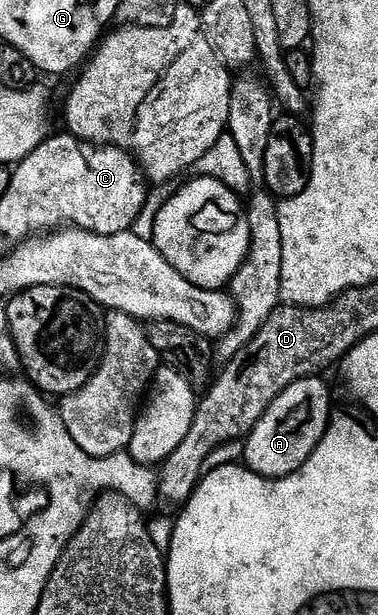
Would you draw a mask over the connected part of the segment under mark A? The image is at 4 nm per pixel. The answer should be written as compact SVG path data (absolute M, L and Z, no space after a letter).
M321 377L296 379L249 432L245 443L244 466L267 479L281 479L293 475L311 457L329 427L331 410L331 387Z

